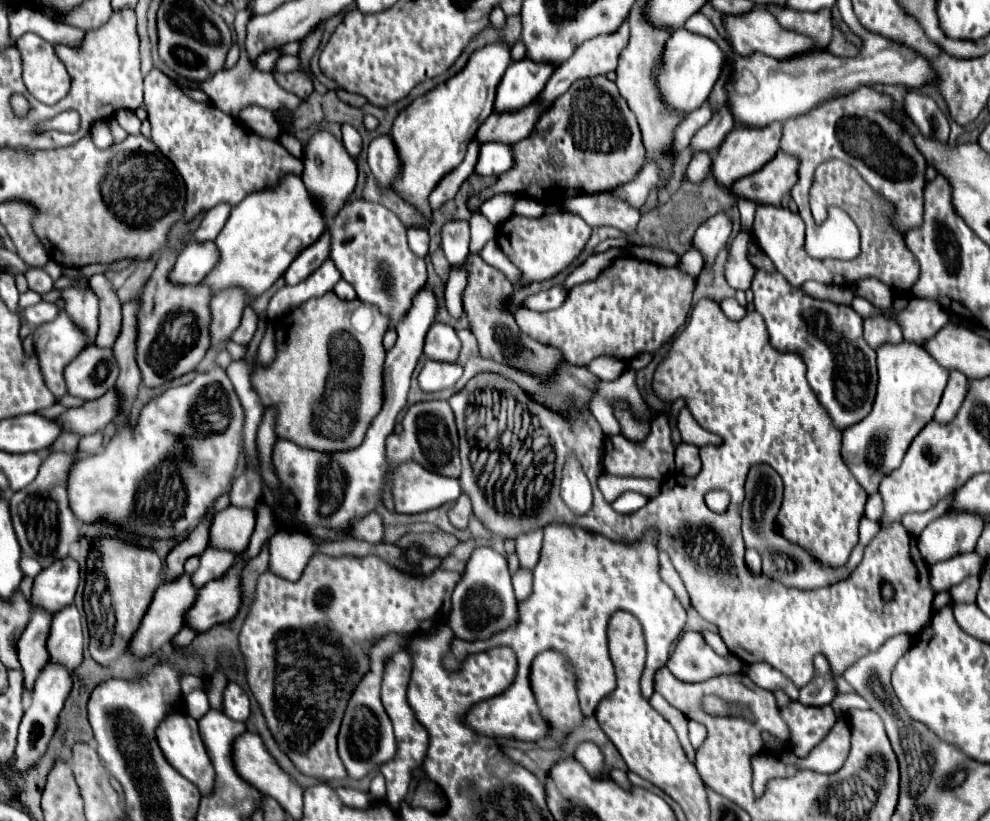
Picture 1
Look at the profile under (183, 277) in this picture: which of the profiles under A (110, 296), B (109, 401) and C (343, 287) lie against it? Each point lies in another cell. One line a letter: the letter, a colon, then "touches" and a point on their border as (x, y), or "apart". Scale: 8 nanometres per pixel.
A: apart
B: apart
C: apart

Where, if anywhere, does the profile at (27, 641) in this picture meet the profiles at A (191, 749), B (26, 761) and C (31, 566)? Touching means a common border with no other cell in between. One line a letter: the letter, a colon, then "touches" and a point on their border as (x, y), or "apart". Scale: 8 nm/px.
A: apart
B: touches (38, 675)
C: apart

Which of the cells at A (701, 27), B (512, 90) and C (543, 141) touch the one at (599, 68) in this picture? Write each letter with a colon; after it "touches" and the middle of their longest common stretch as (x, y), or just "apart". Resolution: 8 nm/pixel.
A: apart
B: touches (547, 81)
C: touches (563, 94)

